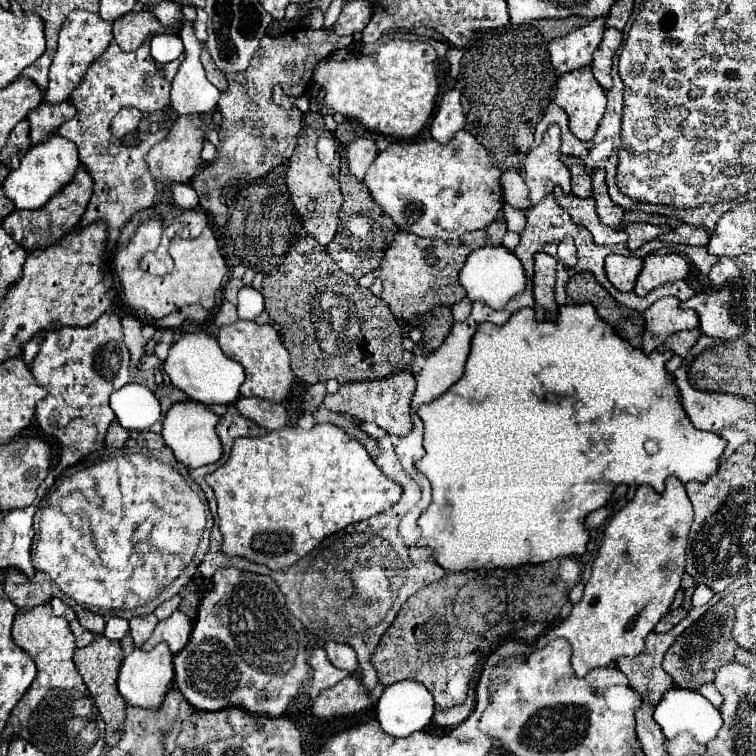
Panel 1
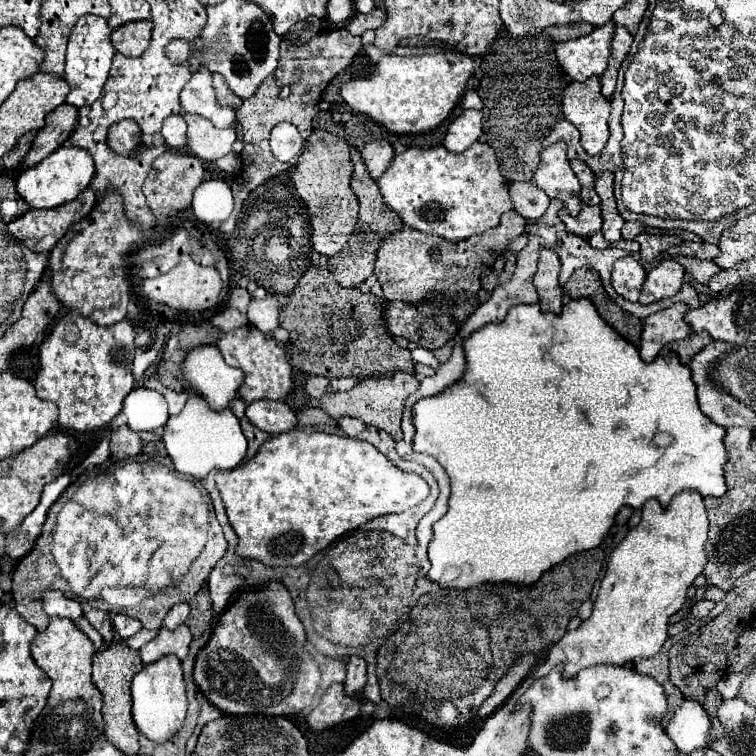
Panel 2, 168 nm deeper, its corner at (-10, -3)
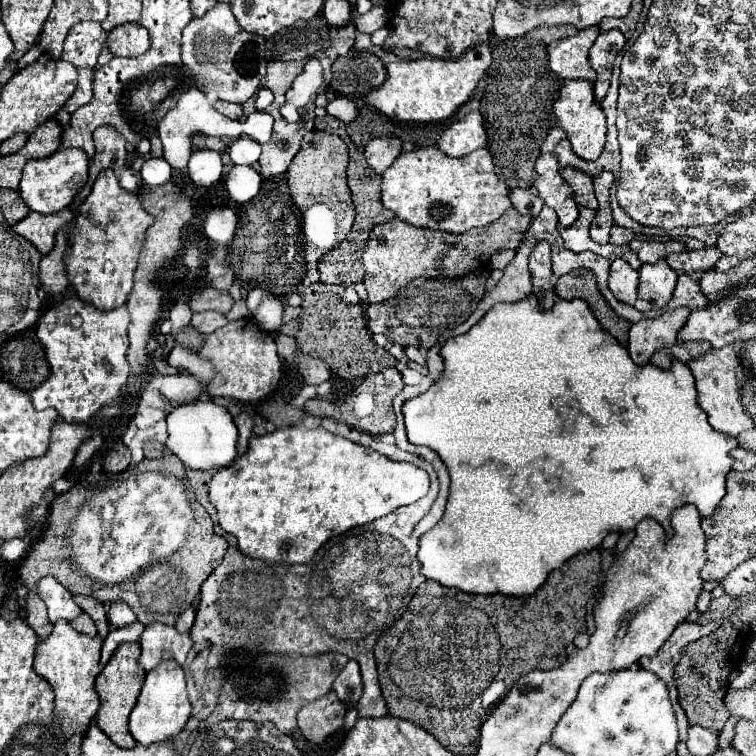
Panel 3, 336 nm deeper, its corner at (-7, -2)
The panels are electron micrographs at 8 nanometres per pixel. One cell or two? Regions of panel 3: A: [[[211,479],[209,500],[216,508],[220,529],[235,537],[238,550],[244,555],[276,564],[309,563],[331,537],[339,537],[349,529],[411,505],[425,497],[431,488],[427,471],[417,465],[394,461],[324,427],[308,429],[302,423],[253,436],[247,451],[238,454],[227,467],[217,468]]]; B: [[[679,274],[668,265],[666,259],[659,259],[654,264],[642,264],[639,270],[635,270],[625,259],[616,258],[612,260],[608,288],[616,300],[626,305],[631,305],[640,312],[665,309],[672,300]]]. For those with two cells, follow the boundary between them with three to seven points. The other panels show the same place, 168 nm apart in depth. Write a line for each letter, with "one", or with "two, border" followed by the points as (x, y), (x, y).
A: one
B: two, border (638, 271), (637, 294), (633, 305)

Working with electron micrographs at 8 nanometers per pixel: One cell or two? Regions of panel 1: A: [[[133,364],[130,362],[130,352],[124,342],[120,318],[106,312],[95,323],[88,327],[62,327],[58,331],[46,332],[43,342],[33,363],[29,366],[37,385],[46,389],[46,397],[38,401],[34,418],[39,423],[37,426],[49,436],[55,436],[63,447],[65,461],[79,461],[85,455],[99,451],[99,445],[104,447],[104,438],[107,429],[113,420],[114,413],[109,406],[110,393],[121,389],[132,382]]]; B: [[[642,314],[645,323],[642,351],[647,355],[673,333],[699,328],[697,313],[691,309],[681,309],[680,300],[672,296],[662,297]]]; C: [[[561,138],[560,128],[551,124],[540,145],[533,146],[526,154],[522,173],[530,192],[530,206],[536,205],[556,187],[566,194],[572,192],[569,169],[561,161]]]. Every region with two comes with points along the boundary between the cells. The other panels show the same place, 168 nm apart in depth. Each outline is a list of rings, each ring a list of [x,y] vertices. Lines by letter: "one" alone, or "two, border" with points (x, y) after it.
A: one
B: one
C: one

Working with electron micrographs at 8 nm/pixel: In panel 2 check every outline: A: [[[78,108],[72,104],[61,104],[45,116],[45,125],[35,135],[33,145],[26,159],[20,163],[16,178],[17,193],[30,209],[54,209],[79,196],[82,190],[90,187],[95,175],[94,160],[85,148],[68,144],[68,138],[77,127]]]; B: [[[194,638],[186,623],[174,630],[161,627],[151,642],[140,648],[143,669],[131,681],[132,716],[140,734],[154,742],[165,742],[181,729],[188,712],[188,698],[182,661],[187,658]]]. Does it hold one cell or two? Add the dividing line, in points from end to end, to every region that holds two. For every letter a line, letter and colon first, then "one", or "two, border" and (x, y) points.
A: two, border (67, 143), (59, 145), (33, 165), (21, 169)
B: two, border (181, 661), (173, 654), (168, 654), (162, 655), (144, 665)

